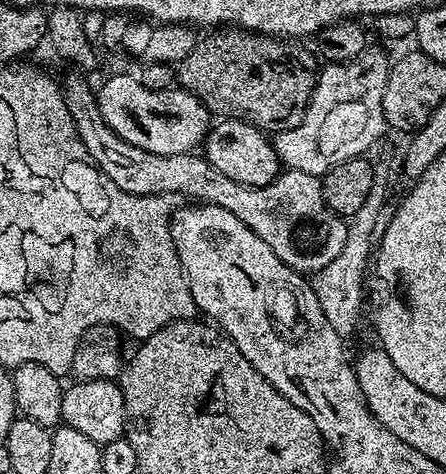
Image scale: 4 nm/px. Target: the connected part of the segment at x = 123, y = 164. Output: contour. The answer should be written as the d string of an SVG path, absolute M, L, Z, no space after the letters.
M70 69L66 83L64 79L62 96L68 105L68 113L72 113L76 133L94 166L106 174L108 181L124 189L124 193L147 197L182 194L199 204L220 205L220 209L228 209L228 213L240 217L240 221L244 221L244 225L248 225L248 229L252 229L252 233L256 233L256 237L260 237L260 241L294 271L313 273L324 269L324 265L344 249L347 220L328 209L319 176L286 169L268 185L249 187L240 185L240 181L232 181L232 177L224 177L220 169L207 161L205 154L153 155L144 149L136 149L136 145L128 145L128 141L104 121L98 96L92 87L90 91L90 83L82 75L85 74L81 70Z

